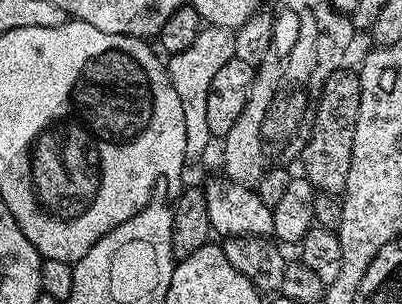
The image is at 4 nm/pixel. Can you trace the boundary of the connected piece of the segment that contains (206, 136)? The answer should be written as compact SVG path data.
M212 25L203 27L198 38L186 50L173 53L167 61L168 76L171 78L174 90L178 91L182 112L185 115L186 154L184 157L187 161L198 159L212 142L213 134L206 121L206 96L209 94L210 82L214 80L214 75L222 70L226 62L235 59L233 38L231 29Z

